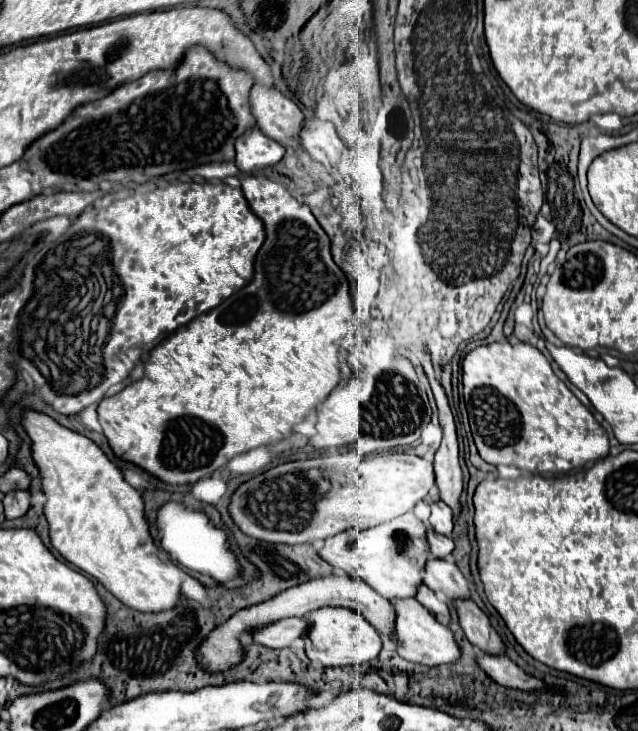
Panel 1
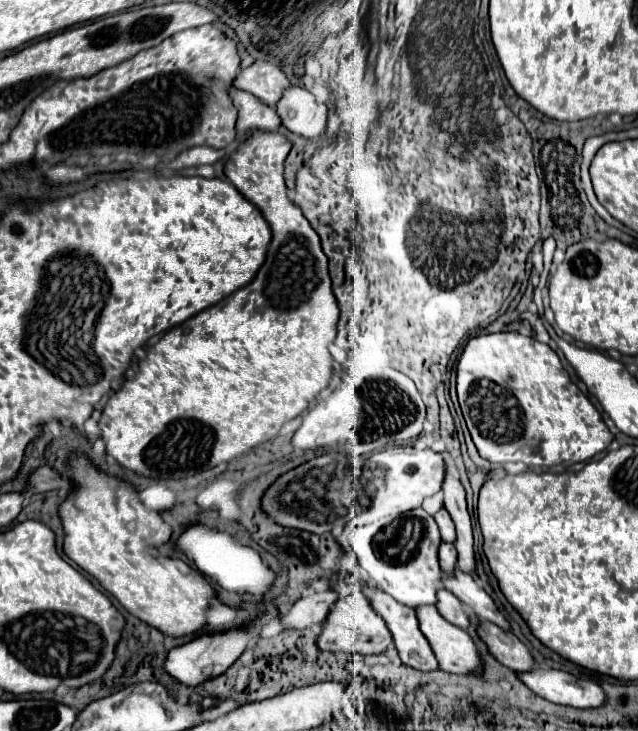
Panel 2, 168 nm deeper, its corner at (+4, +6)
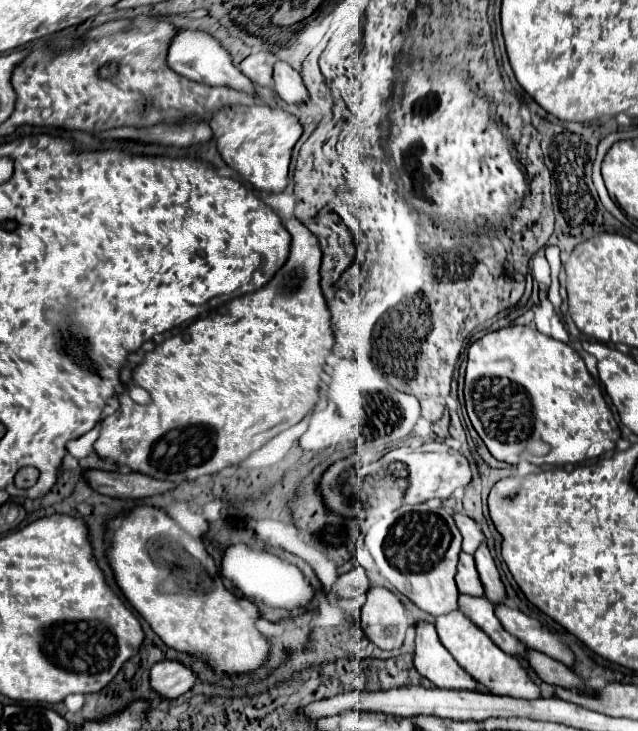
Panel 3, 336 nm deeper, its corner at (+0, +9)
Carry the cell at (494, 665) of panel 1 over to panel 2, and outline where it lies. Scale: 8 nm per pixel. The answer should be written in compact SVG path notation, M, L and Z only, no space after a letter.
M536 668L532 672L518 672L518 678L538 696L562 706L600 708L608 700L600 684L562 670Z

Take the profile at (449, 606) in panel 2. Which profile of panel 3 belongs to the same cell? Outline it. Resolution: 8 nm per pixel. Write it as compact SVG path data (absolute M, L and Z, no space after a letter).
M460 595L458 597L458 611L464 613L476 627L480 627L502 651L506 651L510 655L518 653L520 657L524 657L526 647L516 637L512 637L510 633L504 631L504 627L496 619L494 607L488 599L472 597L472 595Z

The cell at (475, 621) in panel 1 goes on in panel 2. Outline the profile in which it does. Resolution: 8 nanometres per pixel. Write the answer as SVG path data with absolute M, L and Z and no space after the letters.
M480 622L478 626L478 634L480 638L488 644L490 652L510 670L514 672L528 672L534 670L536 662L530 654L530 650L510 632L502 632L502 628L498 628L492 622Z

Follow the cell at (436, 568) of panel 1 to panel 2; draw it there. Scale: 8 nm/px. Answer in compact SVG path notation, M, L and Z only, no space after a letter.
M456 570L454 576L444 576L444 588L456 594L466 606L470 606L480 620L488 620L510 632L510 622L506 620L506 616L496 608L494 600L476 584L472 576Z

